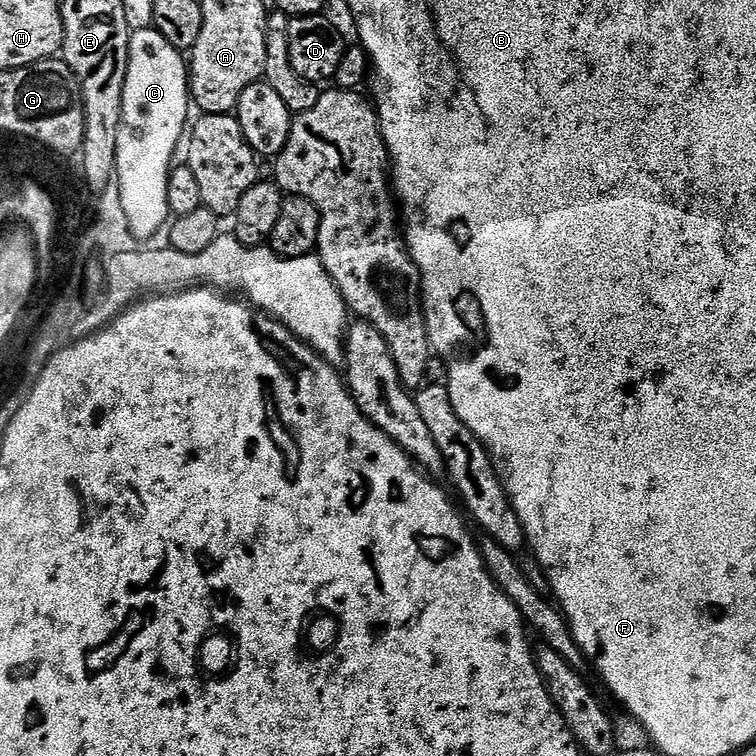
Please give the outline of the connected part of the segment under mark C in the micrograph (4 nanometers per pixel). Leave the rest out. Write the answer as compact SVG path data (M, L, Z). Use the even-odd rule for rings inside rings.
M154 28L131 31L129 40L128 68L122 86L122 110L120 124L116 128L116 170L114 178L120 183L121 204L125 210L129 229L137 241L144 242L147 236L163 229L169 221L166 186L168 173L174 167L172 155L176 147L181 147L182 137L186 132L188 104L190 108L190 68L183 53Z

